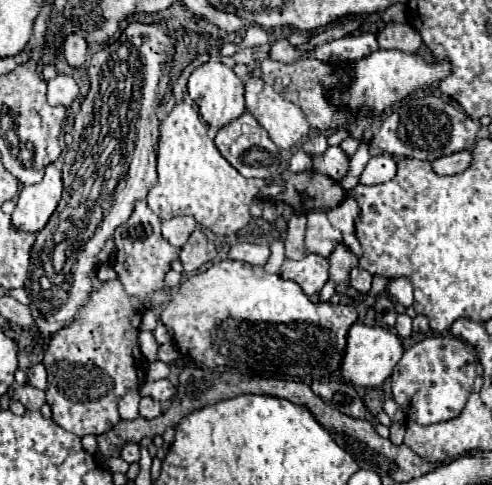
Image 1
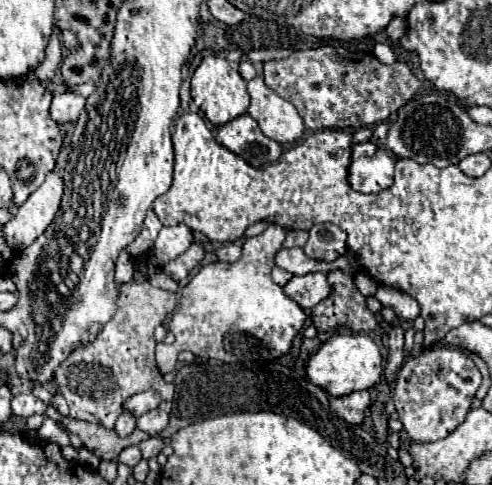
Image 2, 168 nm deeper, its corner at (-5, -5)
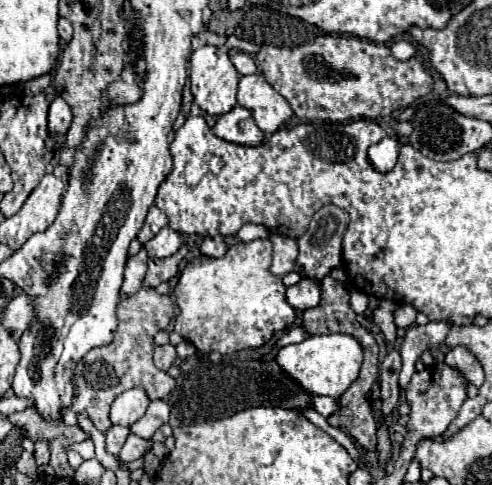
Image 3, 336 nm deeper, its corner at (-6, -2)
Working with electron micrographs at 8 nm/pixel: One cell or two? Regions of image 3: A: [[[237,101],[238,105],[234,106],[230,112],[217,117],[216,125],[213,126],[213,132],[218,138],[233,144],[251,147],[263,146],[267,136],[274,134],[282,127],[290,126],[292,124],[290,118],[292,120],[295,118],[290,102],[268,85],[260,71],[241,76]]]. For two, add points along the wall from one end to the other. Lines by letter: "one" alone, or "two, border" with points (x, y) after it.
A: two, border (238, 105), (245, 107), (251, 113), (255, 123), (268, 135)

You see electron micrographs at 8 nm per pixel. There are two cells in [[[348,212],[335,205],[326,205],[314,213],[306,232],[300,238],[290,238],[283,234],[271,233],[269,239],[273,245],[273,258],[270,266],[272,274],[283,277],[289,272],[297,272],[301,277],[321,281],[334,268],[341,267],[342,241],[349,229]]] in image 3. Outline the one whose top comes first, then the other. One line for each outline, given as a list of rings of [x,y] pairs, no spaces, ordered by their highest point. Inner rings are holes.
[[[326,205],[314,213],[306,232],[304,232],[303,236],[297,238],[299,255],[296,263],[304,269],[307,278],[320,282],[331,270],[343,265],[342,241],[344,233],[350,227],[349,223],[348,212],[335,205]]]
[[[273,232],[269,239],[273,245],[273,258],[270,266],[272,274],[283,277],[289,272],[297,272],[299,276],[306,277],[304,269],[296,263],[299,255],[297,239]]]

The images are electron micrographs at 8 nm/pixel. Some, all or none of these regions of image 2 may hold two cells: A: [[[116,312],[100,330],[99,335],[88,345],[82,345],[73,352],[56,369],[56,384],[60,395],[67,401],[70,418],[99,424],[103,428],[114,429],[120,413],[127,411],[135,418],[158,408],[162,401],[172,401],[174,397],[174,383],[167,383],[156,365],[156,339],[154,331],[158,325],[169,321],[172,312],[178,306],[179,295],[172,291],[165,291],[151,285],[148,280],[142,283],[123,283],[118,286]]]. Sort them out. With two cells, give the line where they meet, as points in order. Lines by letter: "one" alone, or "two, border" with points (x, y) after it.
A: two, border (162, 400), (152, 388), (148, 388), (131, 394), (122, 403), (124, 410)

